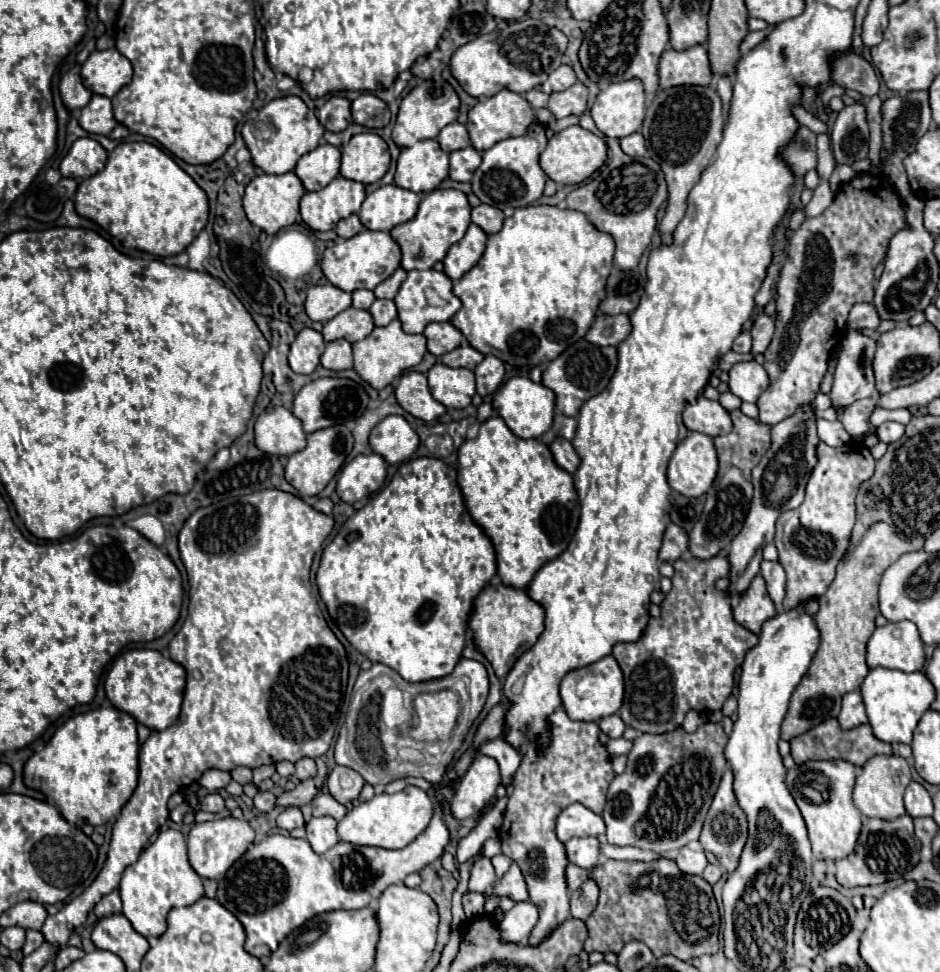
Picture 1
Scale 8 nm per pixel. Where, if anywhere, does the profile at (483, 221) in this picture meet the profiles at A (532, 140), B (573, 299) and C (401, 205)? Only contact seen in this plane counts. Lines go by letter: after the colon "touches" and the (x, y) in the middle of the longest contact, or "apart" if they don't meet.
A: touches (495, 207)
B: touches (500, 227)
C: apart

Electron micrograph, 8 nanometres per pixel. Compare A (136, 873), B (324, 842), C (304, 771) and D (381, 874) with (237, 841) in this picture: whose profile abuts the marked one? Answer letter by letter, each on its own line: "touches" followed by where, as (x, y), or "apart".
A: touches (188, 860)
B: apart
C: apart
D: touches (235, 860)

